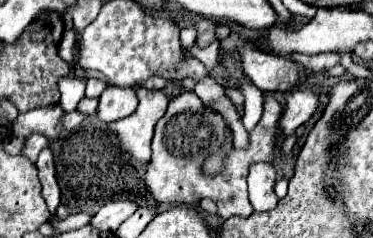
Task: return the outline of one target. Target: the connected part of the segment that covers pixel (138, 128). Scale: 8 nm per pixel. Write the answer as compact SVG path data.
M145 87L137 89L137 97L139 97L139 107L135 109L135 113L131 113L121 121L111 123L109 129L117 133L121 141L121 149L131 153L135 159L139 159L145 165L149 163L149 155L151 155L149 145L153 137L153 127L167 111L169 99L161 89L153 91Z

